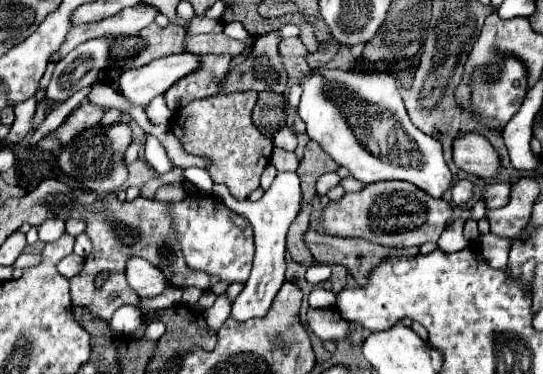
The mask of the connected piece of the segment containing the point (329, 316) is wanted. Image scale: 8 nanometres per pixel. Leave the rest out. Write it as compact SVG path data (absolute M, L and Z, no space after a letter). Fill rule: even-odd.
M309 309L307 323L309 329L323 341L341 339L349 333L349 323L339 317L337 309Z

